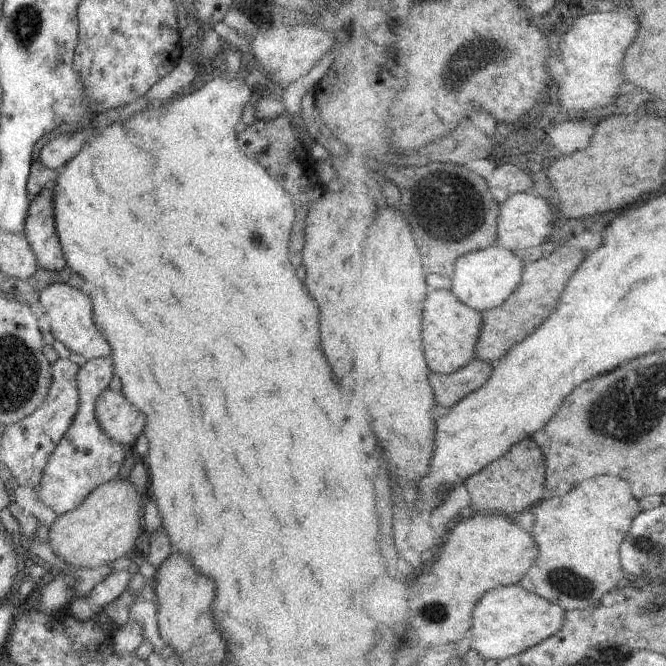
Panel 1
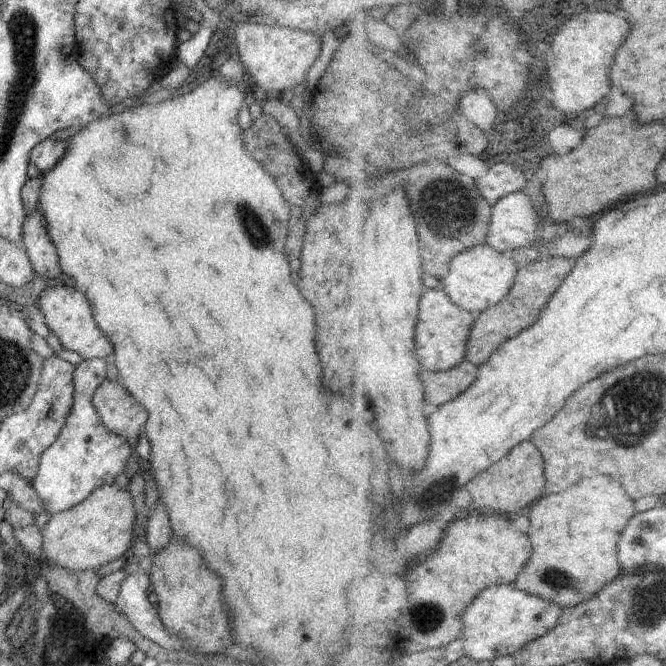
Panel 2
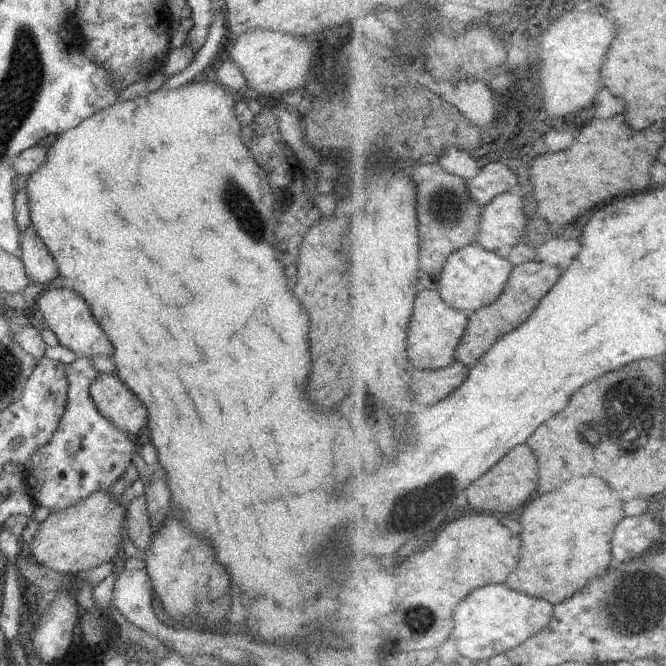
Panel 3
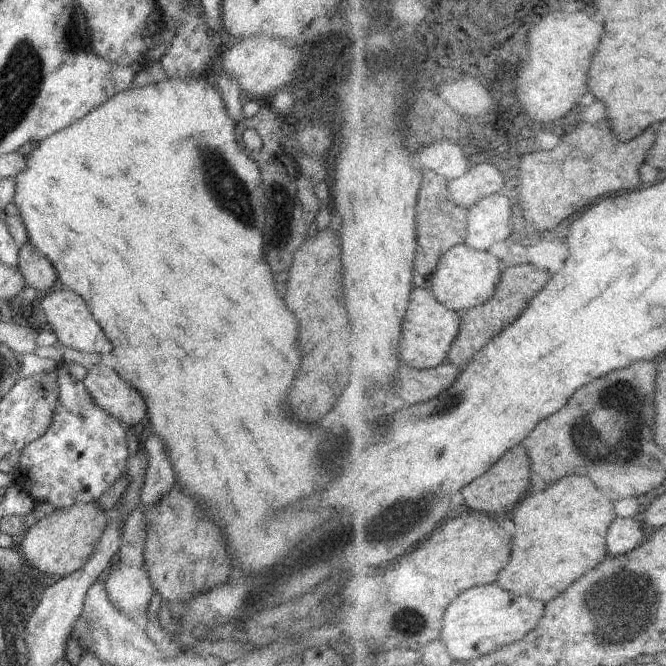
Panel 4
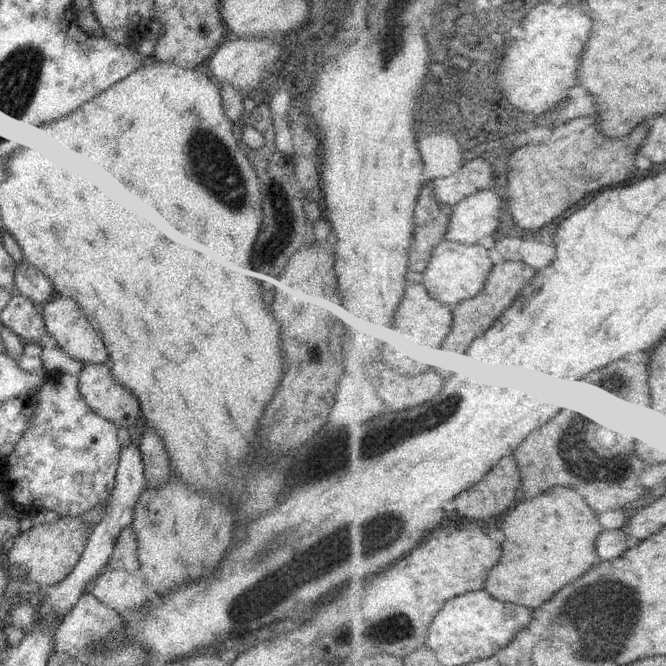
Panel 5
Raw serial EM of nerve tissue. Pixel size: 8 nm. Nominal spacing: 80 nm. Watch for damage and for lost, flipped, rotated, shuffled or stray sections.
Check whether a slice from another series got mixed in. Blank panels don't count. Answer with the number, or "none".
none

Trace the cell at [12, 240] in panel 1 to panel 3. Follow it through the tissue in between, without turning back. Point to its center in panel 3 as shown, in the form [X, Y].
[4, 272]

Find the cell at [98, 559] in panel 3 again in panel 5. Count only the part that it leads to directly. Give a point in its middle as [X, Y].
[44, 554]

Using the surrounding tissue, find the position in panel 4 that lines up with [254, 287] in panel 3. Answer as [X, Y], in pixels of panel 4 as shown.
[254, 287]

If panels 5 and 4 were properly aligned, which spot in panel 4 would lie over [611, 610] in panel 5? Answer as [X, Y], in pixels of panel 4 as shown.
[615, 601]

